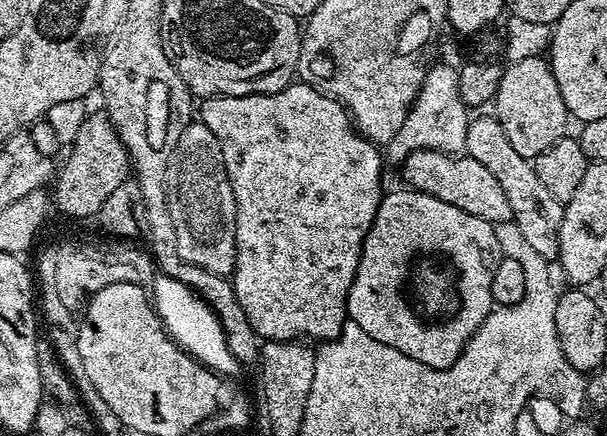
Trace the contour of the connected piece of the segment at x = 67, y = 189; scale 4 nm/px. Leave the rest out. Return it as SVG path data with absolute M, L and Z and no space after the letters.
M93 111L87 118L86 122L82 122L82 130L78 130L78 138L71 145L72 153L68 156L68 161L64 164L64 169L59 169L56 184L56 196L54 192L54 204L61 208L68 216L92 216L95 217L99 213L102 202L106 202L106 198L110 198L110 194L114 194L114 190L118 190L118 186L122 186L130 176L130 159L128 150L123 141L120 140L120 133L112 125L112 119L103 111Z

